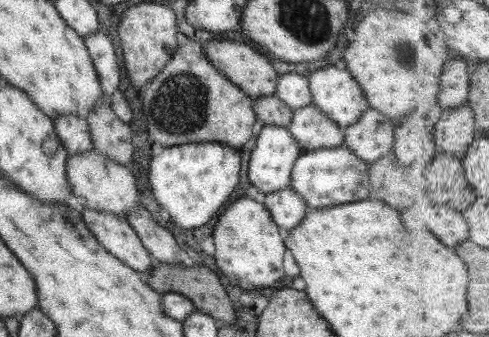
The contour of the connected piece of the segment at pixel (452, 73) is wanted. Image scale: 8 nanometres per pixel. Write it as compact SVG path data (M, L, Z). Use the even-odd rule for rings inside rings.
M455 54L445 66L445 74L441 76L441 94L438 104L440 110L462 107L468 104L470 95L470 73L472 63Z

